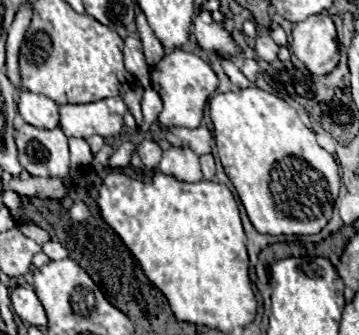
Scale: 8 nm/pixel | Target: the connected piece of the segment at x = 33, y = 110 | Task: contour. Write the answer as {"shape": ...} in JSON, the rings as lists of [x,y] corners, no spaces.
{"shape":[[[20,89],[18,93],[18,109],[26,123],[38,129],[56,129],[58,127],[58,105],[44,97]]]}

